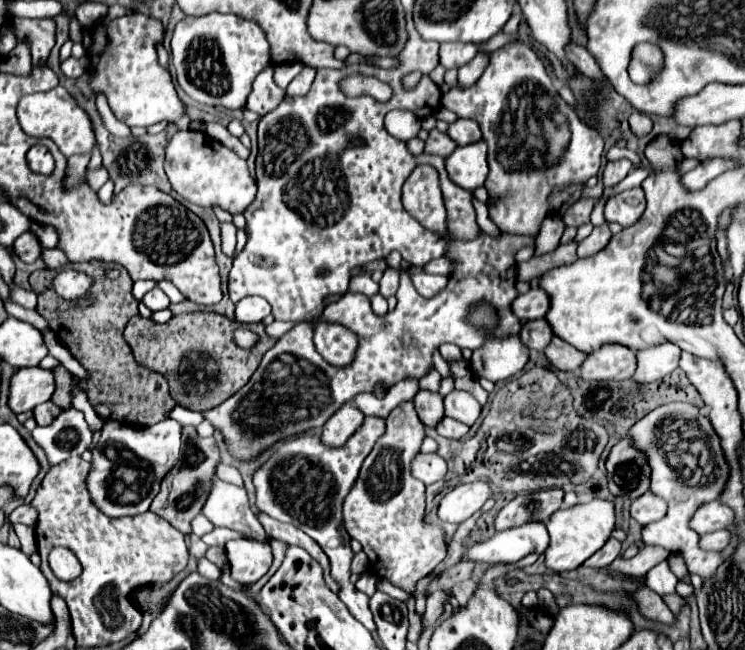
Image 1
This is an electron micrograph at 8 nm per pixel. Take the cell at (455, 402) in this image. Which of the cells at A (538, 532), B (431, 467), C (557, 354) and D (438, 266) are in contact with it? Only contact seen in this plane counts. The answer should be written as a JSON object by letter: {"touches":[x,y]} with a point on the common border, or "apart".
{"A":"apart","B":"apart","C":"apart","D":"apart"}

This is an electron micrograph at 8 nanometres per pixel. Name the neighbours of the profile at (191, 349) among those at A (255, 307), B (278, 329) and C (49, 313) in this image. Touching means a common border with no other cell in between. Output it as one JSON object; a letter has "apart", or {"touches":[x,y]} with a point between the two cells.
{"A":{"touches":[247,323]},"B":{"touches":[268,335]},"C":{"touches":[143,364]}}

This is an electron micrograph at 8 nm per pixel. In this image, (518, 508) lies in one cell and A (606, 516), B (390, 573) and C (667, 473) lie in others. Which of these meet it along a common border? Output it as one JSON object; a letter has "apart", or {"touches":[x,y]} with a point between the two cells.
{"A":{"touches":[552,513]},"B":"apart","C":"apart"}

